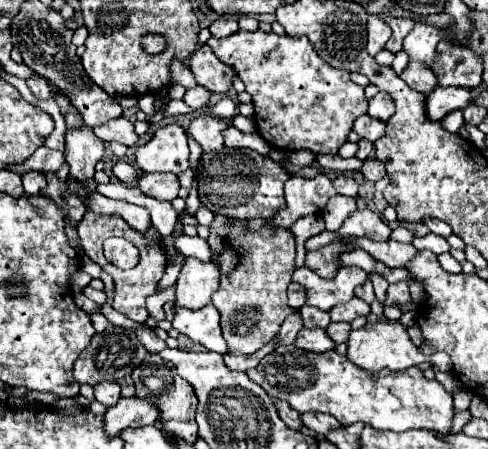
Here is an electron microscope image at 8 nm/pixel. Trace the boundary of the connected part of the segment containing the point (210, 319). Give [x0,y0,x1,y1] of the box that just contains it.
[173,304,227,354]

